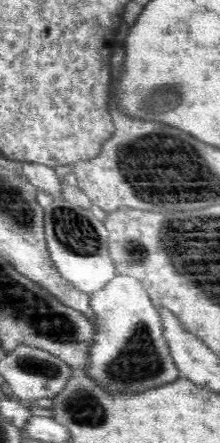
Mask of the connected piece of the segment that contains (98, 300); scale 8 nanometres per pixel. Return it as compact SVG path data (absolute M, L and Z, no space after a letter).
M122 275L89 295L94 335L86 350L82 374L105 396L137 396L184 378L162 337L156 308L146 288Z

